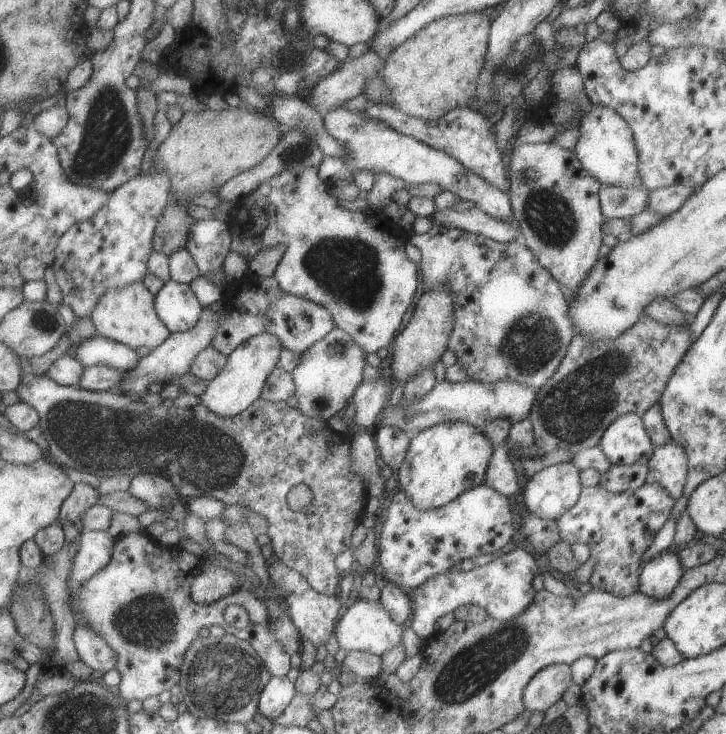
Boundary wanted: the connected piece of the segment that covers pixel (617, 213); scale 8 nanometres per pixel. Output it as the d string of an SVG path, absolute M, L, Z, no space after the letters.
M602 185L599 189L599 202L607 219L630 218L645 210L647 190L645 188L614 187Z

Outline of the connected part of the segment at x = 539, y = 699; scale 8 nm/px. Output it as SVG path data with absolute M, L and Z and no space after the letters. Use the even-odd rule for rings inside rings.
M557 663L540 670L524 692L525 708L545 712L563 698L563 692L572 684L570 665Z

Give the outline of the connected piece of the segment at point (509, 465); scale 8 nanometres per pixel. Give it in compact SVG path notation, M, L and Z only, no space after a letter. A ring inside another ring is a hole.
M502 444L497 445L494 449L495 452L487 471L488 485L506 497L517 494L521 490L519 481L522 478L515 470L515 462L511 460L511 454L509 454L510 448L507 444Z

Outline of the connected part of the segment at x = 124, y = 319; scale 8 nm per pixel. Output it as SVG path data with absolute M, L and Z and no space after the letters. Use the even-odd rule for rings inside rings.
M143 281L108 290L98 302L91 317L97 334L128 344L131 348L145 346L150 350L157 349L172 335L170 327L163 322L156 309L156 295Z

